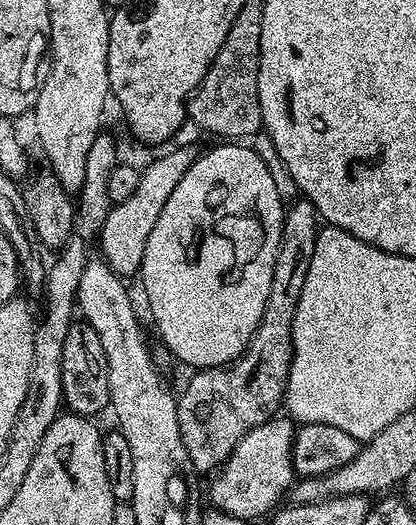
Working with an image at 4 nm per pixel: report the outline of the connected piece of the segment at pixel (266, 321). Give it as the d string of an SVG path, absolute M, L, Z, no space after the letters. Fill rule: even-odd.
M297 200L286 209L285 223L281 229L281 247L275 260L275 276L271 280L271 296L267 296L267 308L263 308L263 316L259 320L257 331L251 336L240 358L236 358L228 366L198 369L194 373L197 375L186 384L185 391L179 394L177 398L179 428L194 471L216 471L221 463L229 459L235 444L239 444L239 440L245 437L248 430L268 422L282 409L289 365L293 359L295 308L299 304L299 295L303 292L303 280L307 280L307 268L311 268L311 256L315 256L318 229L319 215L310 202Z

